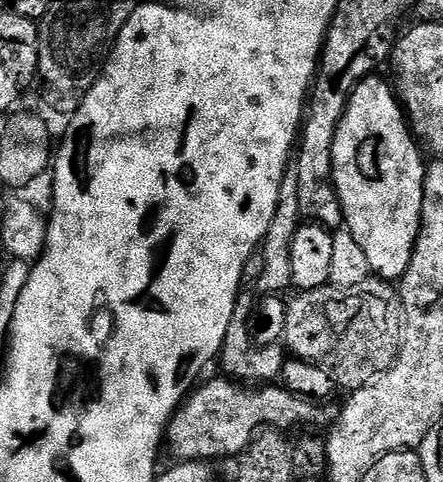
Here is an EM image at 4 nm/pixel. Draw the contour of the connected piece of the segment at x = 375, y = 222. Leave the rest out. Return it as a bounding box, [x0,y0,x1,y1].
[331,74,425,281]

